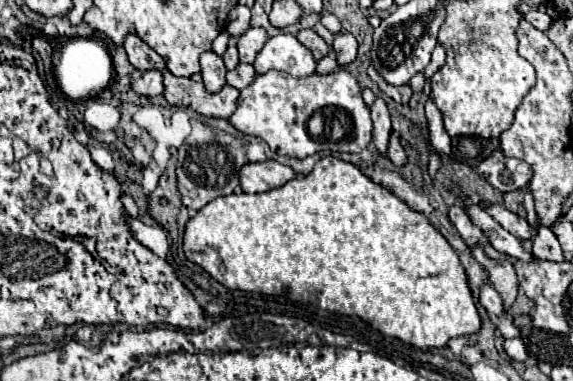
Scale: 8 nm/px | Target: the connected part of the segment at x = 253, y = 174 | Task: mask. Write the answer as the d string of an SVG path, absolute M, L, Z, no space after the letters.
M278 161L248 163L240 171L240 185L244 193L264 193L286 185L296 177L294 169Z

